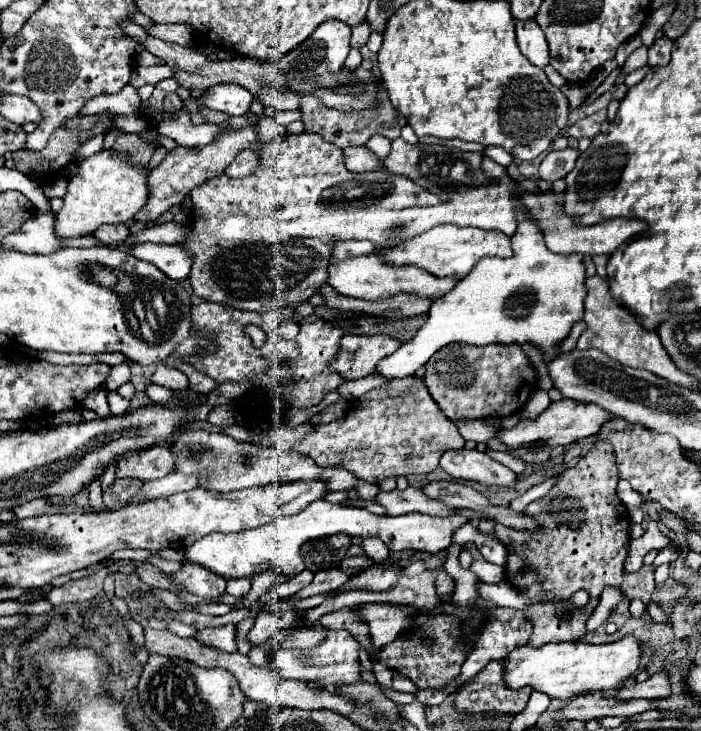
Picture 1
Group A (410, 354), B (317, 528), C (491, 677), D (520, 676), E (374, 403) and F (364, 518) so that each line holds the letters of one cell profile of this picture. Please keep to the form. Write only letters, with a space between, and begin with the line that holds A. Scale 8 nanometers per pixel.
A
B F
C
D
E

